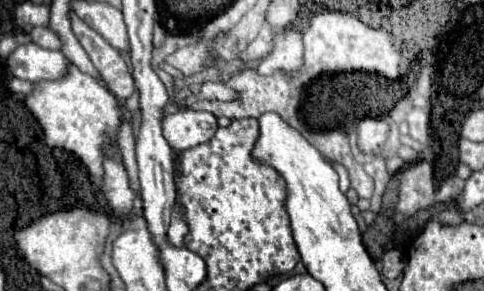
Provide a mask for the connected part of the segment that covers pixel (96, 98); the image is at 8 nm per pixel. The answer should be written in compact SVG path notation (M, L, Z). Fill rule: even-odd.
M72 63L68 65L68 71L62 79L34 83L34 89L30 91L30 95L26 95L24 105L30 109L34 119L38 119L46 145L76 153L94 177L102 177L102 143L106 141L106 133L116 137L120 121L132 121L128 109L120 109L116 99L102 85L98 85L90 75L82 73Z

